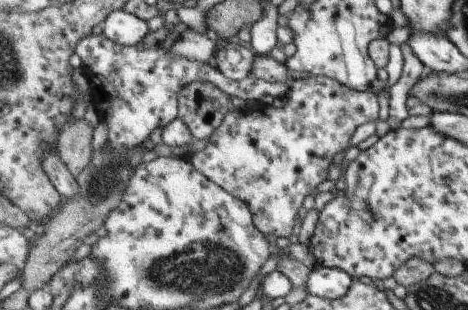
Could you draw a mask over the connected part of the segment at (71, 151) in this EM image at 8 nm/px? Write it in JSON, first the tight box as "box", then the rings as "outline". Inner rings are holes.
{"box":[59,118,93,179],"outline":[[[71,118],[61,132],[59,154],[76,179],[91,164],[93,129],[84,118]]]}

